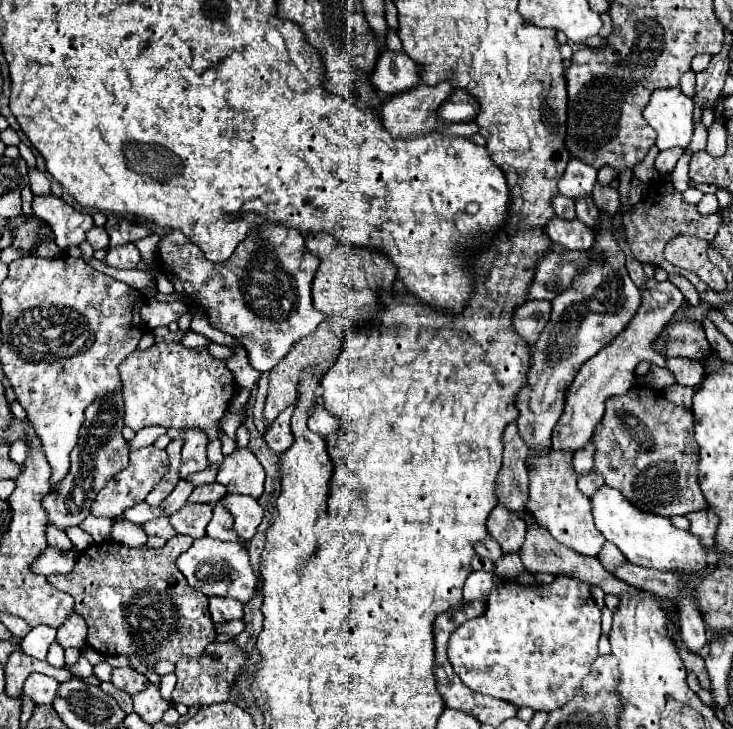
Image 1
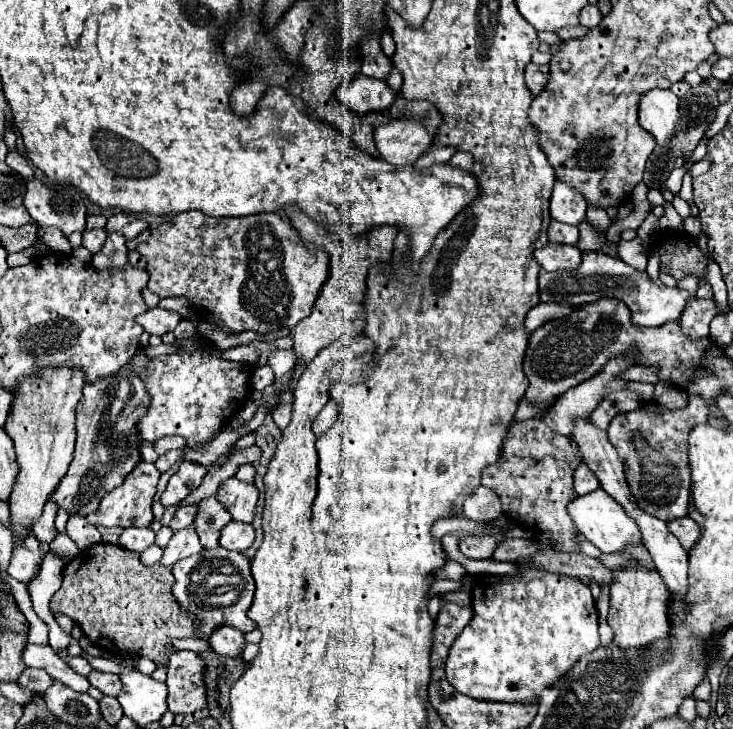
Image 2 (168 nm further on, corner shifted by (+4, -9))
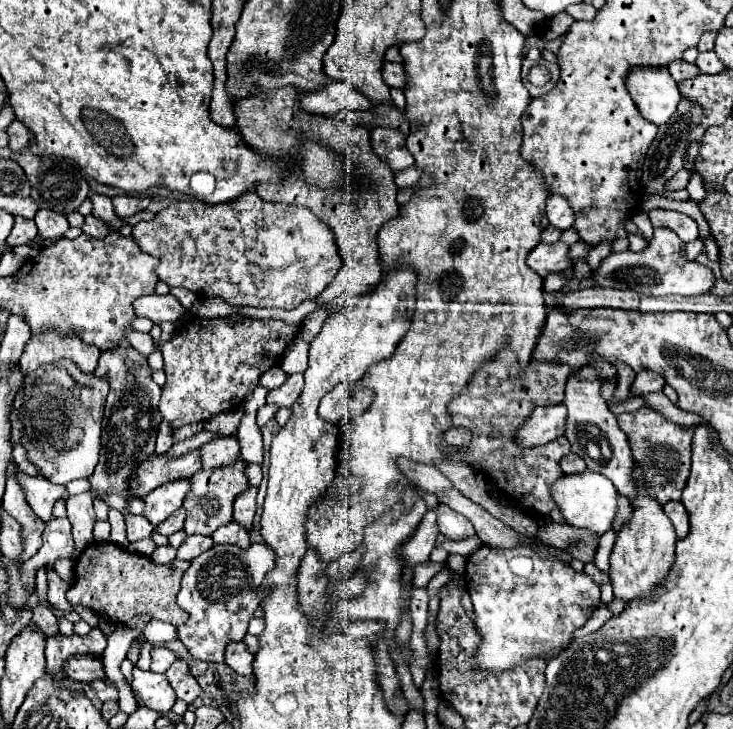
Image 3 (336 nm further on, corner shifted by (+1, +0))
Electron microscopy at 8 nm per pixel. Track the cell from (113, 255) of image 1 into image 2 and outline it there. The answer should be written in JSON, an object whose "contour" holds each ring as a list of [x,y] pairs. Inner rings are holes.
{"contour":[[[108,234],[106,244],[98,254],[92,258],[92,266],[98,270],[112,270],[112,268],[126,268],[128,266],[128,248],[126,238],[122,234]]]}

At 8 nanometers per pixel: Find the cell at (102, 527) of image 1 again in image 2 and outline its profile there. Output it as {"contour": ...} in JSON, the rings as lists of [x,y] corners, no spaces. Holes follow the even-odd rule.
{"contour":[[[70,516],[66,524],[66,534],[76,542],[80,550],[86,550],[94,544],[102,542],[102,534],[96,530],[96,526],[90,526],[84,516]]]}

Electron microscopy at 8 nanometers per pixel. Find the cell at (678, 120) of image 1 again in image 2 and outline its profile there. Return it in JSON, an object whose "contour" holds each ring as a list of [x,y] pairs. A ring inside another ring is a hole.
{"contour":[[[648,90],[644,96],[642,96],[642,102],[640,102],[640,110],[638,110],[638,116],[640,116],[640,126],[644,130],[648,130],[658,146],[666,146],[672,142],[672,138],[676,136],[676,124],[680,120],[680,100],[674,92],[670,90]]]}

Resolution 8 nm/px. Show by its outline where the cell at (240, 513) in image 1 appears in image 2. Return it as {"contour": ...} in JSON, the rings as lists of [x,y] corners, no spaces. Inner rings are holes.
{"contour":[[[230,520],[220,536],[220,546],[236,552],[246,552],[252,546],[252,542],[254,542],[254,526],[236,520]]]}

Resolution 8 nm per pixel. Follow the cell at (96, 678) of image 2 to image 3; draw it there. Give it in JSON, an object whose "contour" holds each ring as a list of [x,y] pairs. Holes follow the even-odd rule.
{"contour":[[[93,655],[67,657],[63,669],[65,669],[65,673],[69,677],[73,677],[73,681],[95,681],[95,679],[103,679],[105,677],[101,659],[93,657]]]}

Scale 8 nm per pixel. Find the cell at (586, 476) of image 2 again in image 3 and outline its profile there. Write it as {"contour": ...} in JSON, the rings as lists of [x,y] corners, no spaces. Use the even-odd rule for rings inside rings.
{"contour":[[[575,453],[565,455],[565,457],[561,459],[559,467],[563,469],[563,473],[565,473],[565,475],[569,475],[569,473],[581,473],[583,469],[587,469],[585,461],[583,461],[579,455],[575,455]]]}

